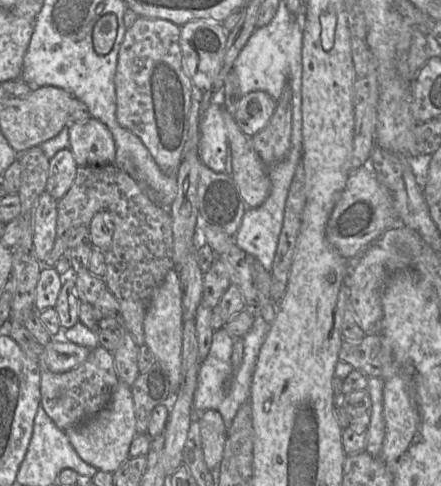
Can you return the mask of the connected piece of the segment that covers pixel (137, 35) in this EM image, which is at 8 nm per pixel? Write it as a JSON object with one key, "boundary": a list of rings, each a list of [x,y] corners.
{"boundary":[[[139,17],[130,28],[126,29],[120,45],[114,77],[118,123],[141,139],[164,173],[177,173],[177,177],[185,143],[188,139],[194,88],[184,66],[179,39],[180,27],[172,22],[164,19]]]}

